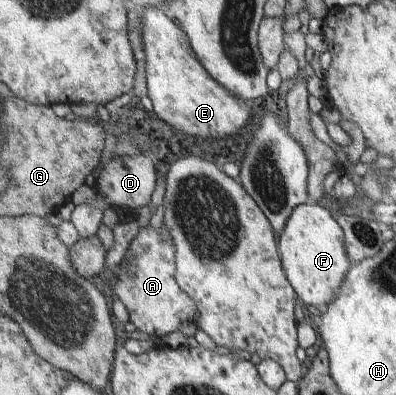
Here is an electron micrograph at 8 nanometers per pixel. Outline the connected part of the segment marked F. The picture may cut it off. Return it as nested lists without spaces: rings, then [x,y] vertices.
[[[325,202],[299,205],[278,236],[287,278],[304,305],[330,305],[339,295],[352,262],[347,258],[343,228]]]

